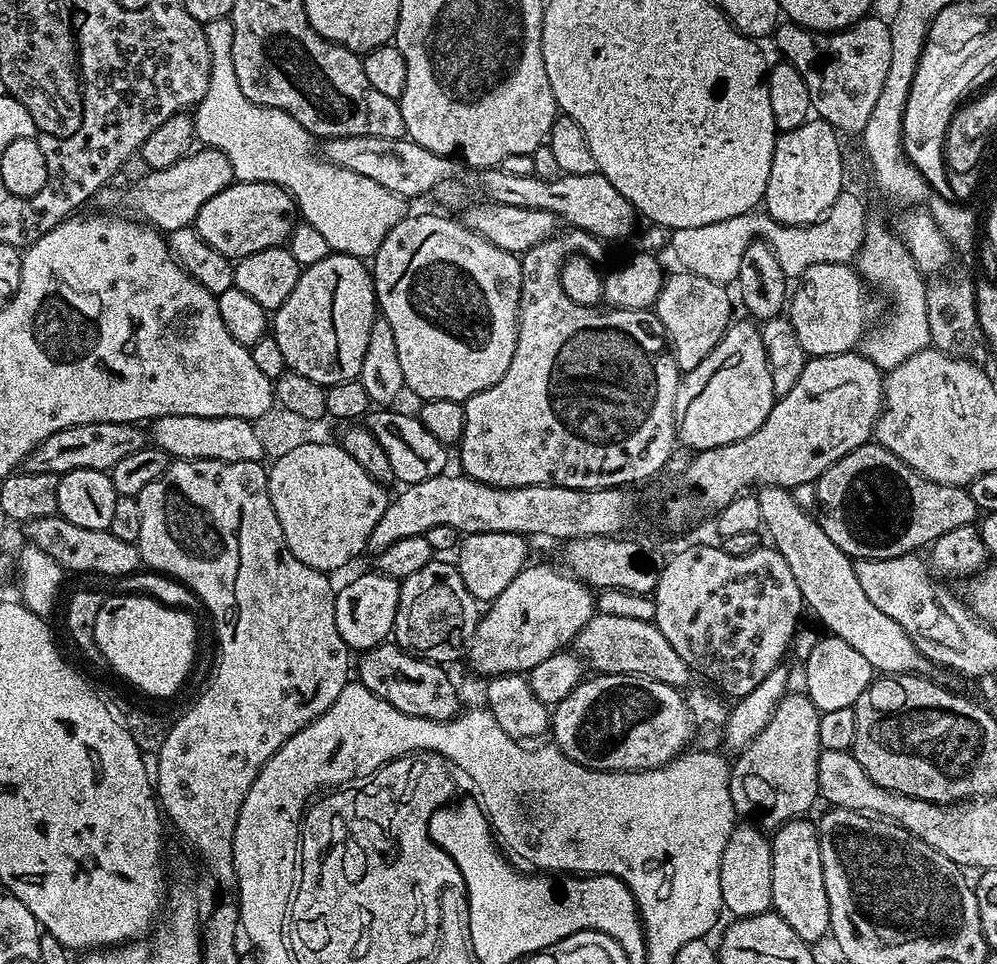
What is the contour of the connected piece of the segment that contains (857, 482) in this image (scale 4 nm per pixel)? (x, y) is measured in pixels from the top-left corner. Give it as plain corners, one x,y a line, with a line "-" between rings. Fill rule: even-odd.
869,442
846,454
830,466
816,481
816,508
820,525
826,530
830,542
838,546
853,561
885,560
915,553
916,548
927,549
942,534
958,530
958,526
976,524
978,509
970,498
967,487
958,484
939,484
918,475
908,464
902,463
883,444

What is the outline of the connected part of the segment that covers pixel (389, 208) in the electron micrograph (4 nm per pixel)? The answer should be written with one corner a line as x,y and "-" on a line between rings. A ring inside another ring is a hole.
231,19
210,22
204,25
206,42
210,46
210,82
206,86
206,94
194,109
197,141
205,148
213,148
226,158
232,167
233,177
240,182
270,182
286,189
296,203
297,213
303,223
314,226
322,238
326,238
326,246
333,253
341,256
375,257
378,246
410,214
409,201
403,196
386,190
386,186
378,186
371,178
362,174
354,174
354,170
342,170
334,166
323,155
312,149
314,137
307,132
290,114
277,108
267,108
261,104
250,102
246,94
242,94
242,86
238,86
238,74
234,74
234,30

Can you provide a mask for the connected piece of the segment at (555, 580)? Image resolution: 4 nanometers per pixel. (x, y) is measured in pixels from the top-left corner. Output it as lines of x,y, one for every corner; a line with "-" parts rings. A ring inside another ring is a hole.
534,564
524,567
518,578
514,578
514,582
510,582
510,586
506,586
506,590
502,590
502,594
498,594
498,598
483,609
480,624
476,627
466,653
466,660
472,663
473,670
483,678
531,672
534,666
546,662
546,658
565,651
575,641
582,626
586,626
586,622
590,622
597,611
598,605
592,601
593,589
583,580
577,580
559,567
556,569
548,564

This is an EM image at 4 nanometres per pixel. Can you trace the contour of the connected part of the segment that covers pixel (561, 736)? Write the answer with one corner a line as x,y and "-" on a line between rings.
592,674
551,709
550,736
566,758
595,772
650,772
681,755
694,729
681,689
645,676

